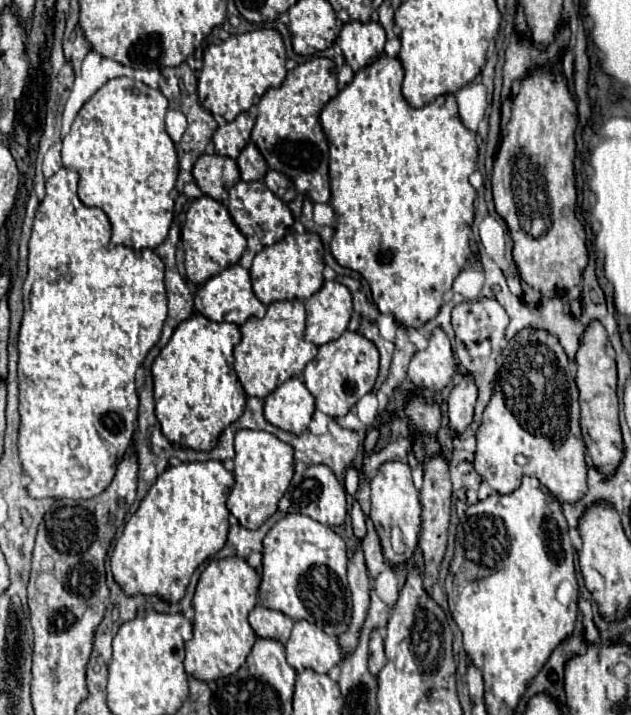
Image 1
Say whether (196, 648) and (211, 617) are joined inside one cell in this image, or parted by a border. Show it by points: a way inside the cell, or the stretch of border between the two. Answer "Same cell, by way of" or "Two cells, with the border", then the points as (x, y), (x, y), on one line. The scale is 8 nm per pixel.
Same cell, by way of (198, 629)

